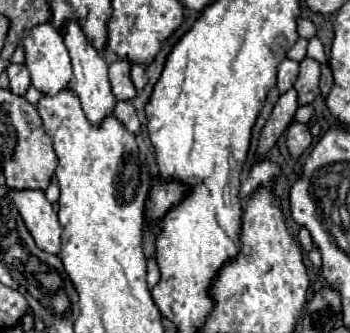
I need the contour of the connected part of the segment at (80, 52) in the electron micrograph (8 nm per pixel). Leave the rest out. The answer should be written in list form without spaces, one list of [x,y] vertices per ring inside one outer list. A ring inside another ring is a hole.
[[[68,21],[62,27],[62,37],[64,37],[64,45],[70,53],[72,69],[74,69],[74,87],[72,89],[78,93],[84,115],[88,117],[88,121],[98,125],[106,115],[112,113],[112,109],[116,105],[116,99],[110,91],[110,81],[108,81],[108,63],[100,57],[100,53],[92,47],[92,43],[88,43],[84,31],[80,29],[80,25],[76,21]]]

